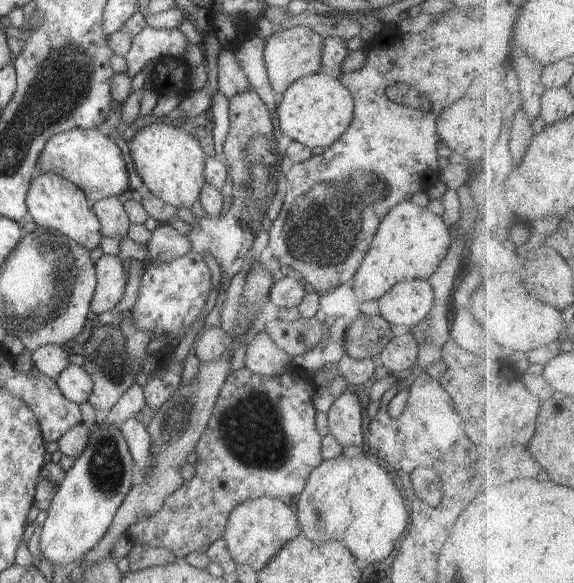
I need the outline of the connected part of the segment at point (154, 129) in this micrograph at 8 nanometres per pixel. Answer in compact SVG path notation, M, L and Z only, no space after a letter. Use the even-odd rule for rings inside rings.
M155 122L141 129L131 142L131 158L138 175L151 194L176 209L191 208L197 200L203 185L205 154L199 145L198 133L189 133L183 127L169 126L169 123Z

